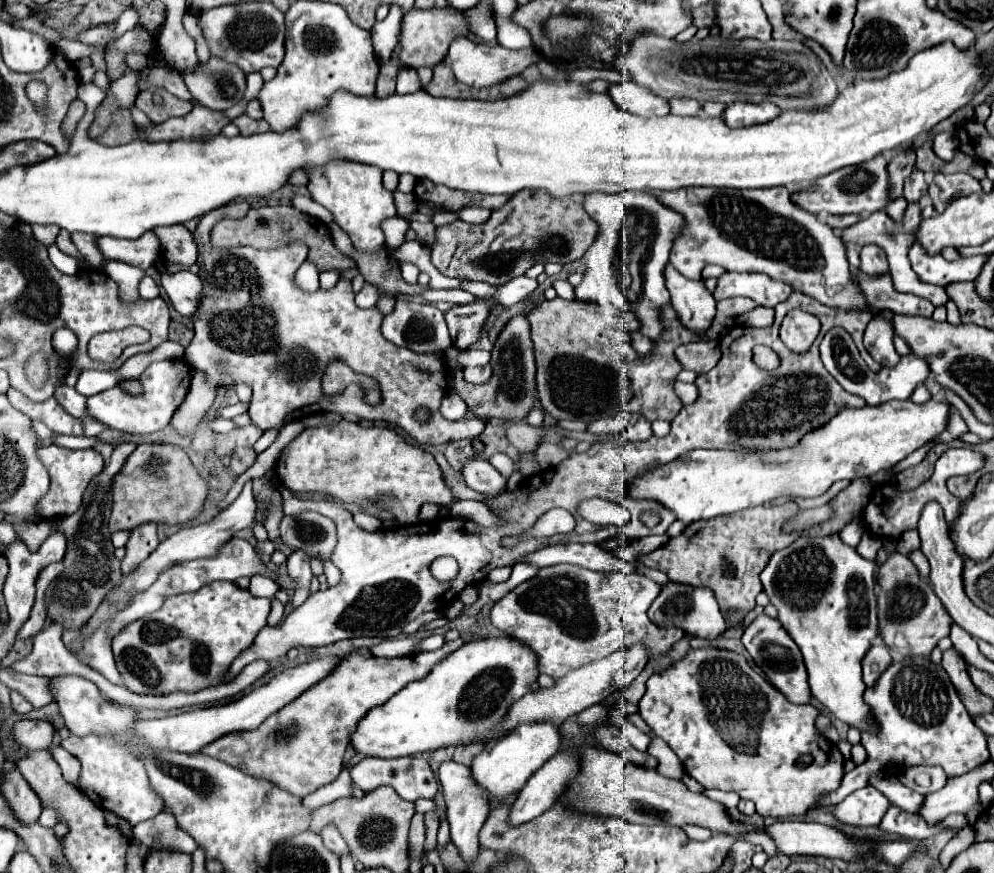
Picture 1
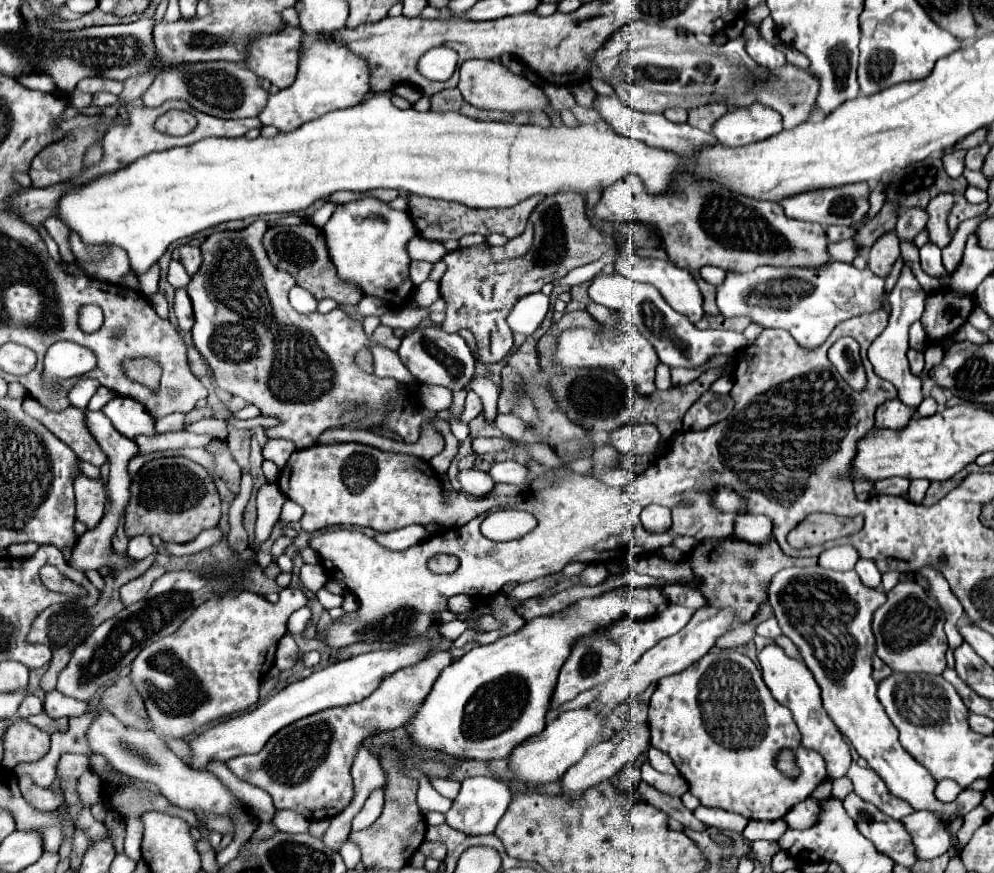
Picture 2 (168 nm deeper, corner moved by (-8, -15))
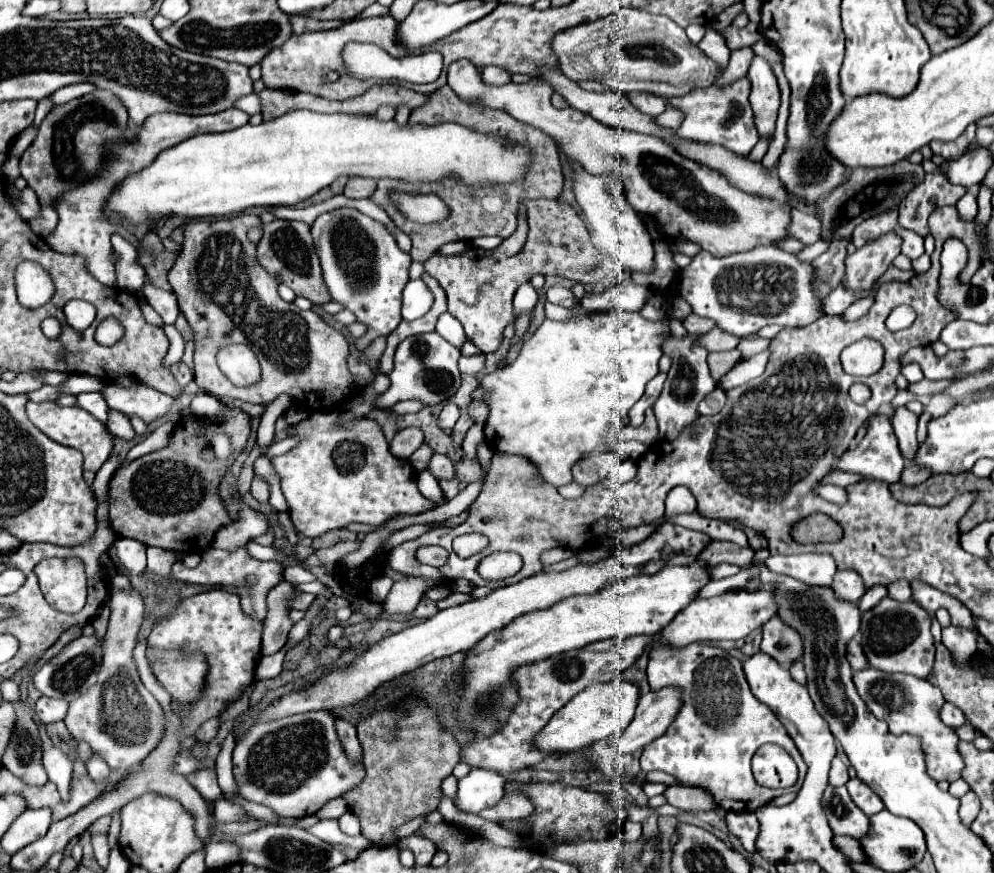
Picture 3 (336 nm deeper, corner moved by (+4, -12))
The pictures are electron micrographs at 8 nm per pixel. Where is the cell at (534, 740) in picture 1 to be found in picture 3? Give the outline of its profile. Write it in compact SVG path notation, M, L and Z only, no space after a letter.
M615 679L609 683L593 683L585 691L577 693L565 707L561 707L547 727L537 735L537 747L547 753L569 753L599 739L607 739L615 733L627 729L627 725L635 717L635 707L639 703L639 685L623 679Z

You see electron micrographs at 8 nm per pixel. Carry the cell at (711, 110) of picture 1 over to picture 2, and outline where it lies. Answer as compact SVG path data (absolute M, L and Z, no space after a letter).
M707 104L707 106L701 106L701 108L689 110L687 124L691 124L693 128L699 128L703 132L711 132L713 124L725 114L727 114L725 104Z

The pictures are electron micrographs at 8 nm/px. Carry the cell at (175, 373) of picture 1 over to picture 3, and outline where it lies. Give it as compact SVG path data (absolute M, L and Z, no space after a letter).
M79 393L75 397L77 397L77 405L81 409L89 411L101 423L107 423L107 403L101 393Z

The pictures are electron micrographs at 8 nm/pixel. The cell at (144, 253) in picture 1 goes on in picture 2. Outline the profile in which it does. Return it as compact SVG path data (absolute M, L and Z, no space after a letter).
M153 264L147 272L139 274L137 278L139 278L139 282L141 282L141 288L143 288L143 294L145 294L145 296L157 292L157 282L159 282L159 264Z

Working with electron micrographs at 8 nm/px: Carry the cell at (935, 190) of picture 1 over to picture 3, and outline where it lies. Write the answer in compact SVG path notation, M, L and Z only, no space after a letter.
M943 173L925 175L923 183L919 183L917 189L913 189L909 197L901 201L899 225L919 233L921 237L929 235L927 219L933 213L933 209L943 205L955 205L965 195L965 191L965 187L951 185Z

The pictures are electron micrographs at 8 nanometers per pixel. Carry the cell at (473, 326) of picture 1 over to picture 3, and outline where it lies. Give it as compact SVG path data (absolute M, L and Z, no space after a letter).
M525 199L525 201L521 201L521 207L519 207L517 225L521 221L525 221L529 225L529 231L525 237L525 245L517 255L511 255L511 257L505 257L499 261L499 259L491 257L491 251L483 251L483 249L473 247L461 257L445 257L445 255L437 253L429 261L425 261L425 273L435 277L447 293L449 313L455 319L459 319L459 323L463 325L463 329L467 333L467 339L471 343L475 343L483 353L493 353L501 345L503 329L507 325L511 325L515 319L513 295L523 281L531 279L537 273L559 275L559 277L567 277L567 279L573 279L579 283L597 283L605 277L605 269L595 267L595 265L599 265L599 251L593 247L583 219L577 215L577 211L571 205L563 203L561 199Z

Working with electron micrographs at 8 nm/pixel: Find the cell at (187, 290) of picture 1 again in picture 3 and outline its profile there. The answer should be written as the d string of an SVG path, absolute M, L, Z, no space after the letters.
M149 283L145 285L145 301L163 317L165 323L175 323L179 315L179 307L173 291L163 291Z

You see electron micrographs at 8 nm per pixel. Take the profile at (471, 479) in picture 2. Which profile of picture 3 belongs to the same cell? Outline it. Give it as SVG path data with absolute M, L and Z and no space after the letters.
M433 453L433 457L427 463L427 469L437 479L453 479L455 477L455 467L453 467L451 459L445 455L439 455L439 453Z

